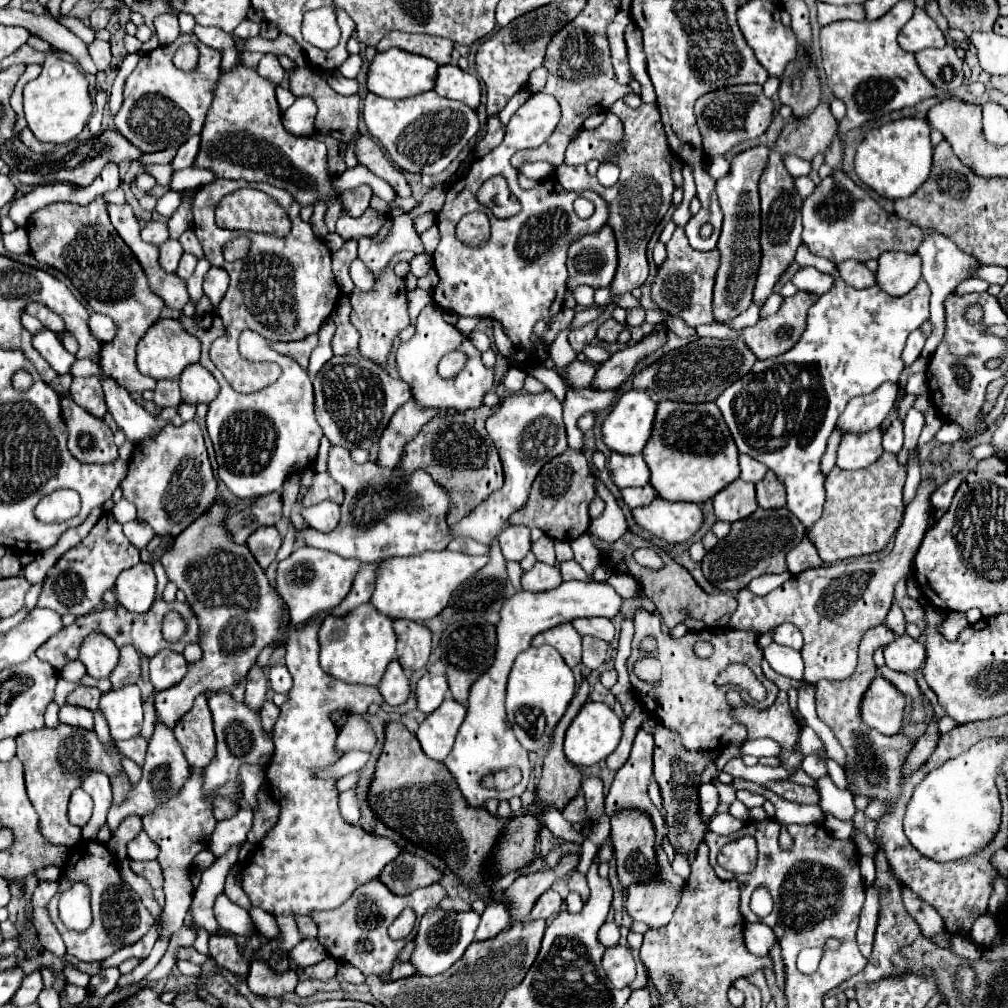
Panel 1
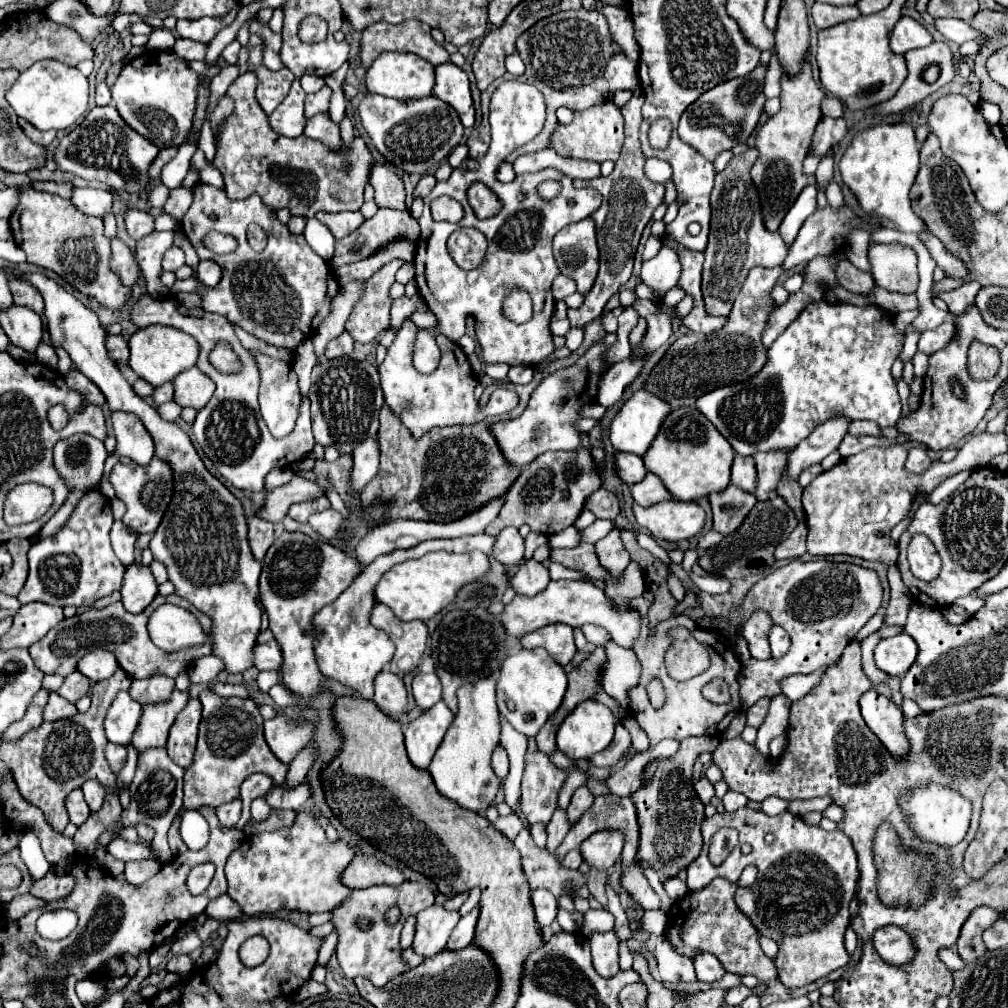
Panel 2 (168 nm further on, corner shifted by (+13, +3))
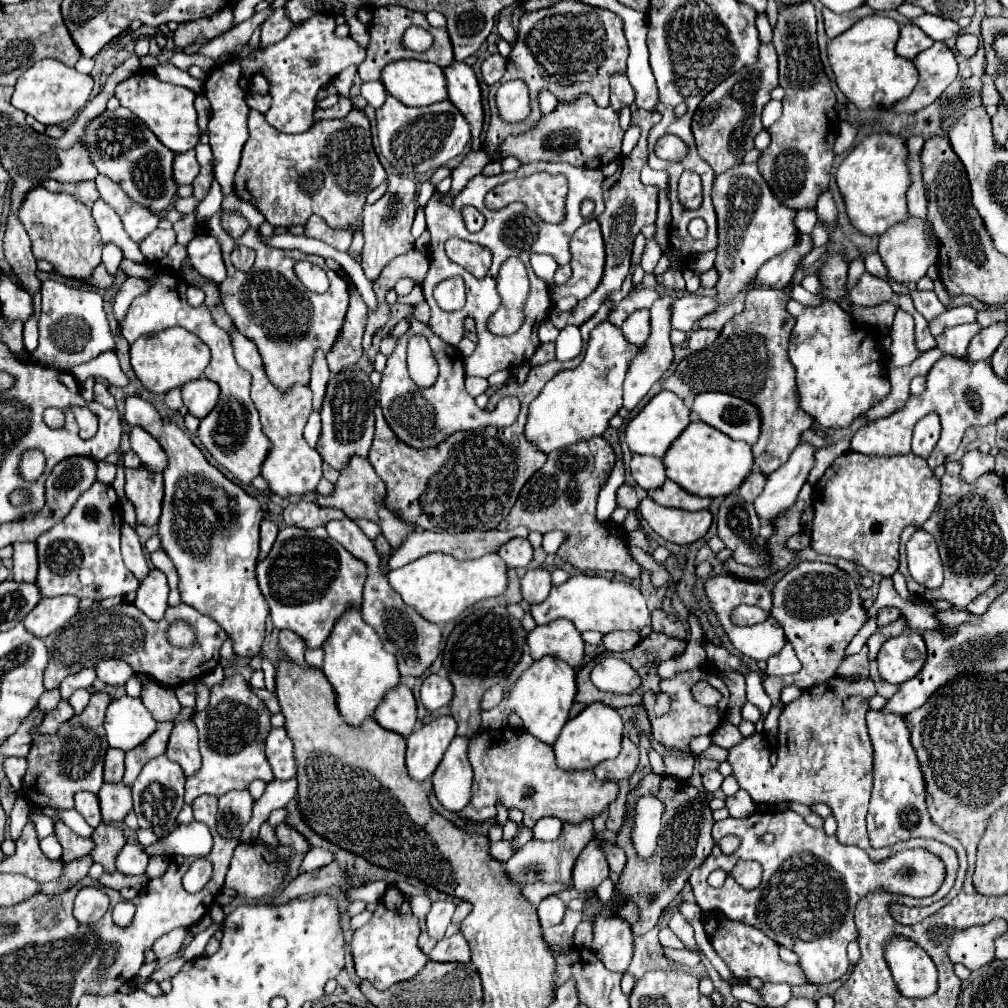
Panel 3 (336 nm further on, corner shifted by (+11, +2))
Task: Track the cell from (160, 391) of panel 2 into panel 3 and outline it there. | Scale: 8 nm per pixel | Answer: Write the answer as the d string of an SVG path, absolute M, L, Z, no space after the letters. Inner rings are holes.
M174 388L174 390L166 392L166 406L168 406L172 412L178 412L178 410L184 406L182 396L180 396L180 390L178 390L178 388Z

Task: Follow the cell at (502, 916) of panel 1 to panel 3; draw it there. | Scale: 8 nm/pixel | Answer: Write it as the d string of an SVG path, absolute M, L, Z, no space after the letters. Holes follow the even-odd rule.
M458 932L450 938L442 938L440 942L436 942L436 946L432 948L432 952L428 956L434 962L460 962L460 964L466 964L466 962L470 962L470 948L466 944L466 938Z

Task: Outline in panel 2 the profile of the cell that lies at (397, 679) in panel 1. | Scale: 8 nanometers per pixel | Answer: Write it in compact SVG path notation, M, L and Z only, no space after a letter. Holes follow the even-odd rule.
M384 669L374 681L374 703L390 713L404 713L406 709L406 687L398 675Z

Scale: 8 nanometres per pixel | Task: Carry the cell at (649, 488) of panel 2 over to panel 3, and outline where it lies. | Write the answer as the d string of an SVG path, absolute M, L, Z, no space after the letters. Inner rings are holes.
M666 480L662 488L658 490L648 490L648 496L654 498L662 506L672 506L672 508L682 508L682 510L704 510L712 504L712 498L700 498L684 488L680 488L676 482Z

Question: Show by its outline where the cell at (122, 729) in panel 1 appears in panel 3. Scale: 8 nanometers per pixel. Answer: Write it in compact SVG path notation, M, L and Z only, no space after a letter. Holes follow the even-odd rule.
M122 696L110 702L104 728L108 744L128 752L148 740L148 736L154 734L156 724L158 722L150 716L150 712L146 712L142 700Z

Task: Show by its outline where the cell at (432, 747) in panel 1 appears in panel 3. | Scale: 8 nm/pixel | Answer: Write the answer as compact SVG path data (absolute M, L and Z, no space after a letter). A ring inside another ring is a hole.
M440 716L420 730L416 730L408 740L406 750L406 768L408 774L422 782L434 774L446 748L456 736L456 720L452 716Z

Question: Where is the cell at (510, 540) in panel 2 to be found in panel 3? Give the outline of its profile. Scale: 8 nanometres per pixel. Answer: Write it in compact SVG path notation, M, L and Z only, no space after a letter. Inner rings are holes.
M514 538L508 544L504 544L498 550L498 554L508 568L528 568L528 564L532 562L534 548L526 538Z

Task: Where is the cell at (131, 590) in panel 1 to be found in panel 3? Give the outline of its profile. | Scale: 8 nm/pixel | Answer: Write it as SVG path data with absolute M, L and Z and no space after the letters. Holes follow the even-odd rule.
M152 570L146 580L138 586L138 596L134 600L134 606L142 610L150 620L162 620L166 608L168 608L168 580L164 572Z

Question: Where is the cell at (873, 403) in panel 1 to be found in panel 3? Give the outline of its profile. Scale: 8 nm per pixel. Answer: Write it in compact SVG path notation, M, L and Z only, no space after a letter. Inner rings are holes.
M798 444L784 466L768 476L764 492L754 500L754 508L762 522L772 522L796 502L808 472L814 464L814 446Z

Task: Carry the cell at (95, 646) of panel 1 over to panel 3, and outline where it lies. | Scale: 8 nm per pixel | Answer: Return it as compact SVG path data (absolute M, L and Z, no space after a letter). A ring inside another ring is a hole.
M108 658L108 660L98 662L96 672L98 672L98 678L110 686L126 686L128 678L134 676L134 670L130 668L130 664L116 660L116 658Z

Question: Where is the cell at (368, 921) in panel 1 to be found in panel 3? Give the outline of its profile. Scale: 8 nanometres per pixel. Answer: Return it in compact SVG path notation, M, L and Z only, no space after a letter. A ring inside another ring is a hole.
M396 888L386 890L372 920L354 932L350 946L352 946L352 954L354 954L356 974L362 980L372 982L376 990L388 990L396 982L410 980L428 962L428 956L418 948L418 936L420 936L420 922L418 922L418 918L412 916L408 896L404 896ZM400 906L404 906L406 912L404 910L398 912ZM362 936L366 940L366 952L362 952Z

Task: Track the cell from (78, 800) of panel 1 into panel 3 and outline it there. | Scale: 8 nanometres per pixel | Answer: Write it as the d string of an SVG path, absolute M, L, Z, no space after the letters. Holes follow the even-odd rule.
M78 792L74 798L76 798L76 810L84 816L84 820L92 828L96 828L102 822L100 808L98 808L98 796L92 792Z

